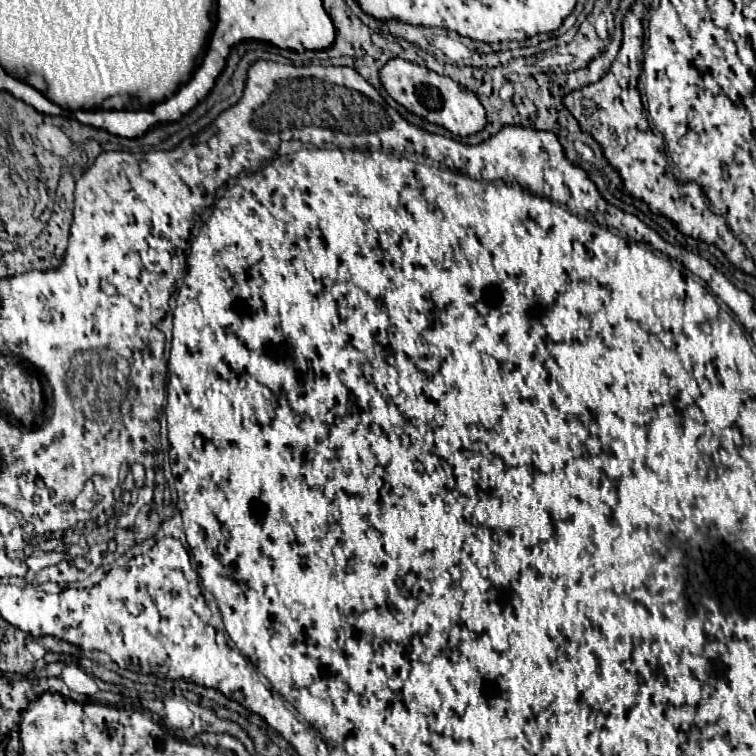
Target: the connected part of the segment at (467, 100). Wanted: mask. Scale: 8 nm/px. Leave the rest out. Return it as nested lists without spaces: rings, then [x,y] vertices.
[[[394,58],[388,64],[384,64],[380,76],[386,92],[396,102],[400,102],[406,110],[414,112],[416,116],[422,116],[428,122],[448,128],[452,134],[472,136],[486,126],[486,110],[480,104],[478,96],[448,76],[440,76],[424,66],[418,66],[402,58]]]

